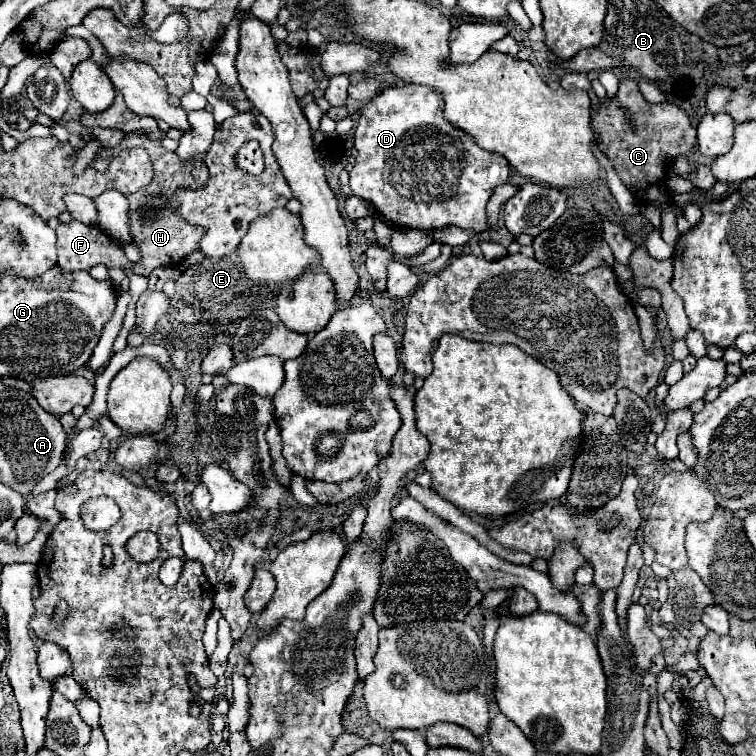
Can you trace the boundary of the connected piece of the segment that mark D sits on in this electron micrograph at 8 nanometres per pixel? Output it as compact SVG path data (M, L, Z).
M403 85L403 87L389 87L385 91L381 91L377 97L373 97L359 121L357 121L357 129L355 129L355 149L359 151L359 155L355 157L355 165L351 169L351 177L349 177L349 187L353 191L353 195L365 199L367 203L371 203L385 219L389 219L391 223L395 223L397 227L403 227L403 229L419 229L419 231L435 231L435 229L445 229L445 227L451 227L451 225L457 225L461 229L475 229L477 233L489 229L489 223L487 223L487 203L489 203L489 197L493 195L493 189L497 185L503 185L507 183L507 177L509 177L509 163L503 159L503 155L495 155L495 153L489 153L481 147L475 145L475 141L459 131L457 127L453 127L451 123L447 123L443 119L443 99L441 99L441 93L431 89L431 87L425 87L425 85Z

